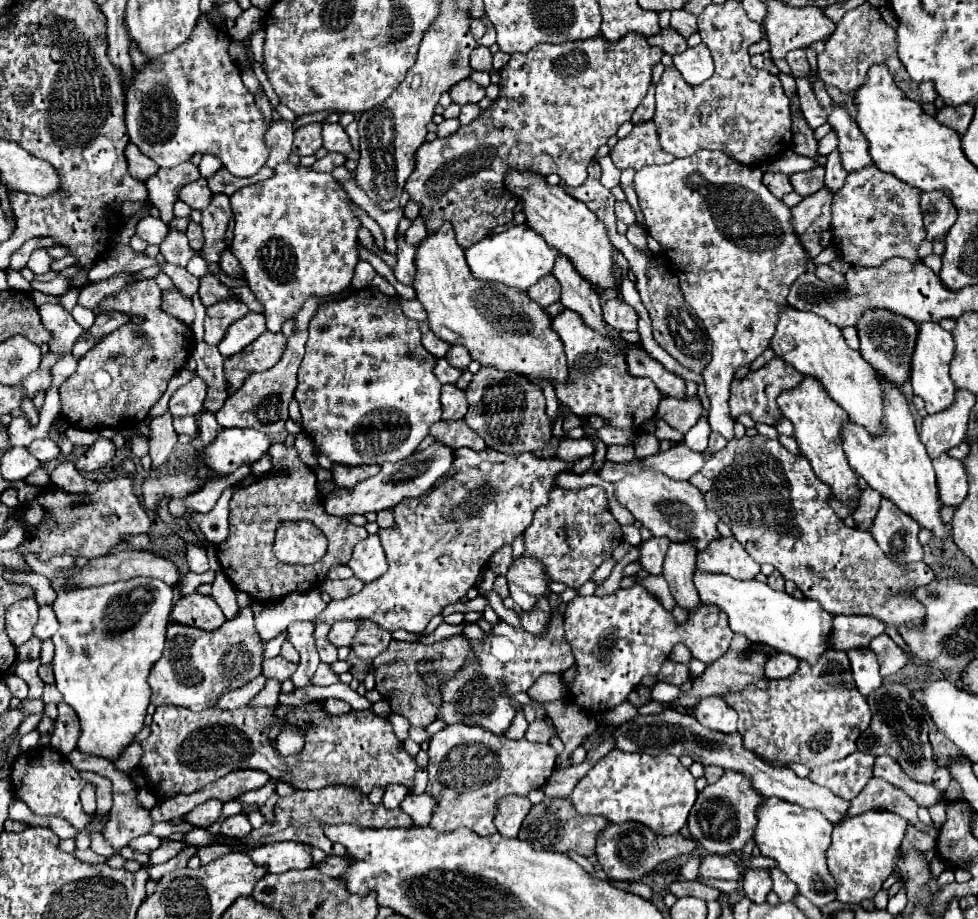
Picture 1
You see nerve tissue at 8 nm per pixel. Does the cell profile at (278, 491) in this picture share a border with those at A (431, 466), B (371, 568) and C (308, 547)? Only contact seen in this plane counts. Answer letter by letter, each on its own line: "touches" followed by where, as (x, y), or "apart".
A: touches (330, 513)
B: touches (354, 545)
C: touches (297, 520)

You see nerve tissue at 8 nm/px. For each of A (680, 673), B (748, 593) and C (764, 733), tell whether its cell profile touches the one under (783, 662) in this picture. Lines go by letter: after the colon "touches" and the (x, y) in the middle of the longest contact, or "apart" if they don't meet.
A: apart
B: touches (788, 654)
C: touches (788, 675)

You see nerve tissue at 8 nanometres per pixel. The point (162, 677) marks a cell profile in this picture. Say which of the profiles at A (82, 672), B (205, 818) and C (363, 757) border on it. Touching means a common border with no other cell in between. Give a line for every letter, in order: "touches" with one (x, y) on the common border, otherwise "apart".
A: touches (156, 661)
B: apart
C: touches (171, 706)

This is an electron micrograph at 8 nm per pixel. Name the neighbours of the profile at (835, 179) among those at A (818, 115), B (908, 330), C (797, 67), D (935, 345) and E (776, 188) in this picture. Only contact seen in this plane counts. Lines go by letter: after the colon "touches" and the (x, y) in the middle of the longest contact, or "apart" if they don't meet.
A: apart
B: apart
C: apart
D: apart
E: apart

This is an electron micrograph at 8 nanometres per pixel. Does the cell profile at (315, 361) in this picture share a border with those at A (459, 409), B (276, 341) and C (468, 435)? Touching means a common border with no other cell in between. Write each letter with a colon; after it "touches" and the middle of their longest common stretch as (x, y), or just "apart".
A: touches (440, 402)
B: apart
C: touches (433, 424)

